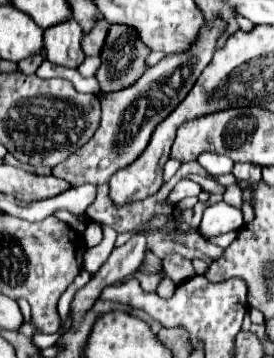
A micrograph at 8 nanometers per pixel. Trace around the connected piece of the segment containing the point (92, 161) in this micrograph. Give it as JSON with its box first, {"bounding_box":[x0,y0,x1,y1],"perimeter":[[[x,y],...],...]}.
{"bounding_box":[54,20,224,184],"perimeter":[[[216,20],[214,24],[206,24],[202,28],[202,34],[198,36],[198,46],[190,50],[190,54],[174,54],[174,58],[162,58],[156,66],[148,68],[146,74],[142,74],[132,86],[102,94],[102,120],[100,128],[92,136],[92,140],[78,150],[78,154],[72,154],[66,162],[58,164],[54,168],[54,174],[58,178],[68,180],[70,184],[108,184],[110,176],[132,164],[148,146],[152,132],[156,126],[186,98],[202,70],[212,60],[212,54],[216,50],[216,40],[224,28],[224,22]]]}

